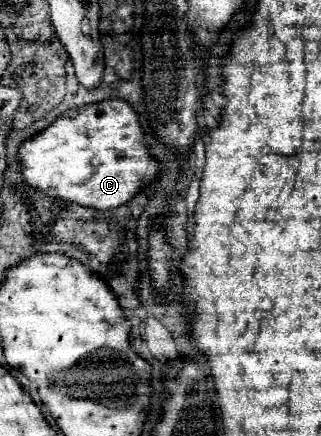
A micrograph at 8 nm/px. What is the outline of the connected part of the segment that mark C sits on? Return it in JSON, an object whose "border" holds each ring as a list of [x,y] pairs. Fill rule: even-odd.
{"border":[[[120,97],[104,99],[100,103],[92,103],[68,115],[62,115],[34,139],[22,143],[18,157],[22,161],[22,175],[30,187],[42,189],[50,197],[58,197],[100,211],[128,203],[134,195],[152,185],[158,177],[158,163],[148,151],[138,115],[130,107],[130,103],[126,103]]]}

